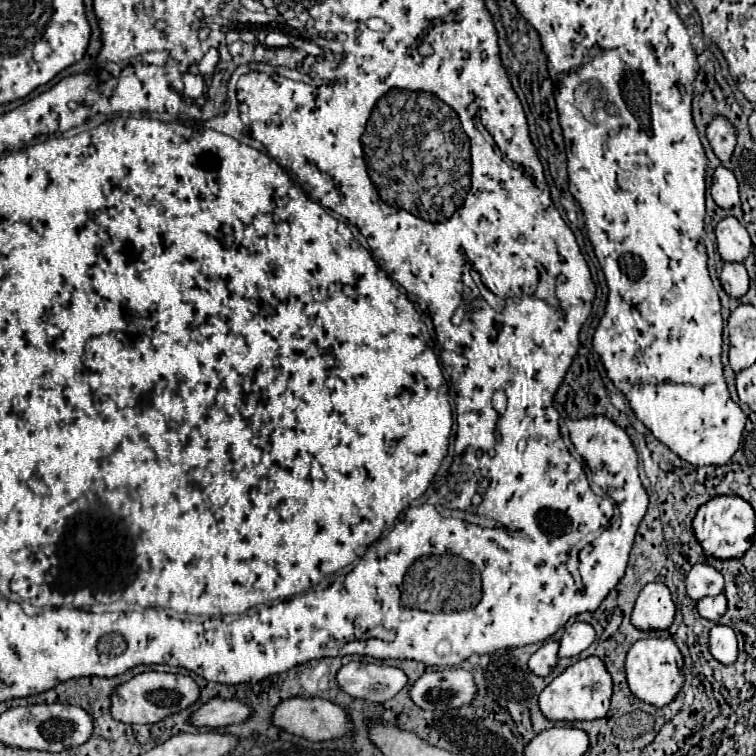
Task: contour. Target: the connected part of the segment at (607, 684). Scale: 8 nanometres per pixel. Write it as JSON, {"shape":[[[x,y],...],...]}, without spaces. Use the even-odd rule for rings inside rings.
{"shape":[[[586,657],[570,665],[540,693],[540,709],[550,721],[600,719],[608,713],[610,697],[612,697],[612,677],[608,675],[604,661],[600,657]]]}

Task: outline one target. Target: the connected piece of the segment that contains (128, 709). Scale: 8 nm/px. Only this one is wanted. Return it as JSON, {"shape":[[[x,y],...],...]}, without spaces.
{"shape":[[[146,671],[130,679],[128,683],[116,687],[112,693],[112,717],[122,723],[158,723],[174,713],[180,713],[196,703],[200,697],[200,687],[190,675],[182,673],[158,673],[158,671]]]}

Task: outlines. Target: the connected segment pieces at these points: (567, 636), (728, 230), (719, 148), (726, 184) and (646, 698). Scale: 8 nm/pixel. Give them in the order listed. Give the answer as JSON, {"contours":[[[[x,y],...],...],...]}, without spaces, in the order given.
{"contours":[[[[572,623],[566,627],[562,641],[560,641],[560,657],[576,657],[580,655],[584,649],[588,649],[592,645],[596,637],[596,631],[590,623]]],[[[726,217],[716,225],[716,243],[722,261],[744,261],[750,253],[750,235],[736,217]]],[[[714,117],[714,121],[708,125],[708,143],[714,149],[714,155],[724,163],[732,157],[734,145],[736,145],[736,135],[734,135],[734,127],[728,119],[724,117]]],[[[720,165],[714,171],[710,193],[712,193],[712,199],[718,207],[732,209],[738,203],[738,181],[736,181],[734,173]]],[[[640,639],[636,641],[626,655],[626,677],[630,691],[644,703],[654,707],[668,705],[684,685],[684,673],[678,667],[682,663],[682,653],[674,639]]]]}

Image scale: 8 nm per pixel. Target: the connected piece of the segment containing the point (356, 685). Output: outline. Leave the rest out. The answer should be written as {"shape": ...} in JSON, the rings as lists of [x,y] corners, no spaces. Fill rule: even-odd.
{"shape":[[[350,661],[338,671],[336,681],[352,697],[384,703],[408,683],[408,677],[398,667]]]}

